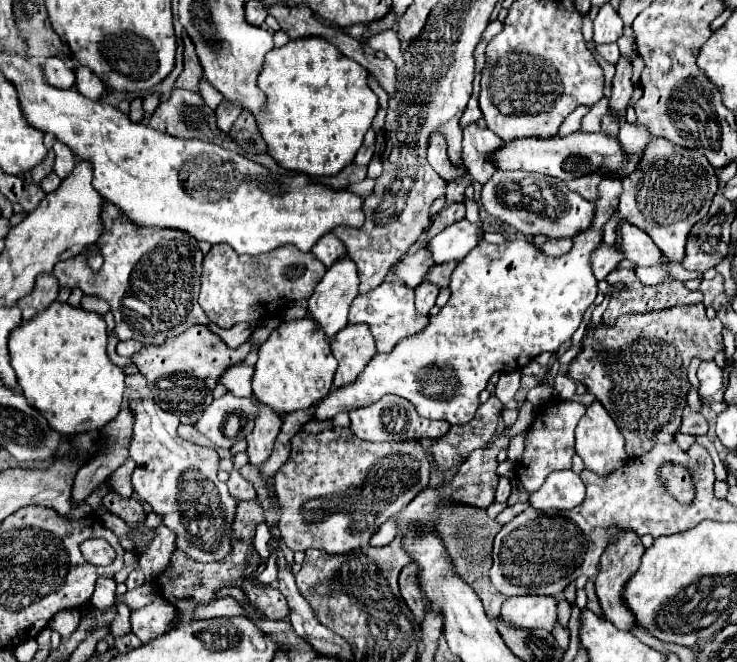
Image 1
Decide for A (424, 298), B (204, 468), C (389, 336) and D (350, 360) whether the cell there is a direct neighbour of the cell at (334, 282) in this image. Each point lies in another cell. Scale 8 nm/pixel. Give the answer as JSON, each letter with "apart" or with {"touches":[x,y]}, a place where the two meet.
{"A":"apart","B":"apart","C":{"touches":[349,308]},"D":{"touches":[339,330]}}

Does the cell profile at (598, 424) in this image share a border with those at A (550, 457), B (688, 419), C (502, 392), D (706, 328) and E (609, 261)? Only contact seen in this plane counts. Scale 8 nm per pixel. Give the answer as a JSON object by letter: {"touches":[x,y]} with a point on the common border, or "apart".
{"A":{"touches":[575,428]},"B":"apart","C":"apart","D":{"touches":[614,422]},"E":"apart"}

